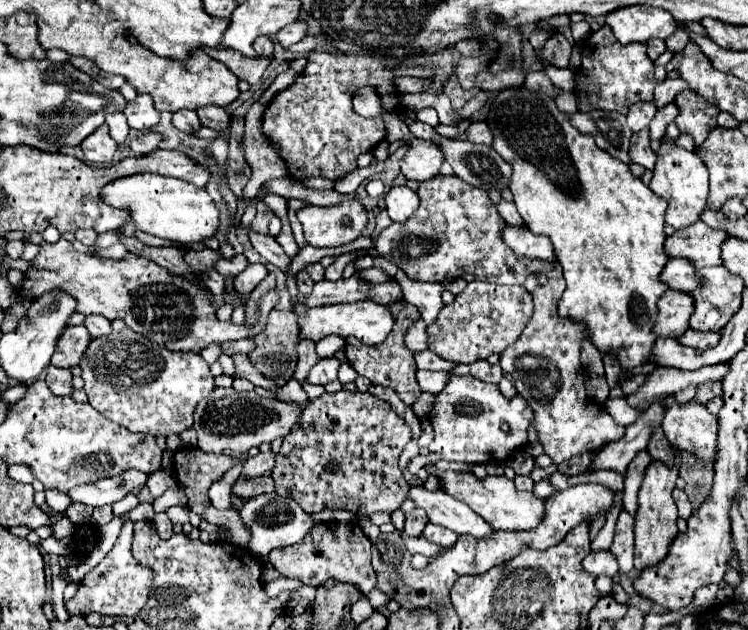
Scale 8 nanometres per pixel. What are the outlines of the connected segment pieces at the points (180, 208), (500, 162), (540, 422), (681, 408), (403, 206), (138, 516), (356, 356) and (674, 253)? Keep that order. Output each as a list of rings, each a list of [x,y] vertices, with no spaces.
[[[140,173],[132,177],[122,177],[102,189],[102,197],[108,205],[130,209],[132,221],[138,231],[164,237],[178,243],[200,243],[210,239],[220,229],[220,211],[206,189],[198,189],[192,183],[162,177],[154,173]]]
[[[414,121],[414,123],[410,125],[410,131],[412,131],[412,135],[416,135],[416,137],[420,137],[420,139],[432,139],[432,141],[436,141],[436,143],[442,147],[442,151],[444,151],[444,155],[446,155],[446,161],[452,165],[454,173],[456,173],[462,181],[466,181],[466,183],[470,183],[470,185],[474,185],[474,187],[478,187],[478,189],[492,191],[494,185],[498,183],[498,179],[510,179],[510,175],[512,175],[510,163],[506,163],[506,161],[504,161],[492,147],[488,147],[488,145],[474,145],[474,143],[464,143],[464,141],[450,141],[450,139],[446,139],[446,137],[440,137],[440,135],[434,131],[434,127],[430,127],[430,125],[422,123],[422,121]]]
[[[548,279],[544,285],[528,285],[528,291],[534,297],[534,313],[516,343],[502,351],[500,367],[504,377],[514,383],[516,391],[534,409],[534,425],[544,453],[552,457],[552,463],[560,465],[584,451],[598,449],[604,443],[620,439],[624,435],[624,427],[614,423],[600,403],[592,403],[586,397],[586,371],[580,363],[580,341],[586,337],[586,329],[556,313],[554,299],[560,299],[564,281]]]
[[[666,397],[666,417],[662,421],[662,429],[668,437],[668,441],[672,443],[672,447],[676,447],[678,451],[688,451],[690,455],[698,457],[698,463],[716,463],[718,459],[718,419],[700,403],[690,401],[686,405],[676,403],[674,397]]]
[[[392,187],[386,193],[386,211],[392,221],[404,223],[418,209],[418,195],[408,187]]]
[[[140,503],[137,507],[130,509],[128,513],[120,515],[122,523],[124,519],[130,519],[130,521],[152,521],[154,518],[154,509],[152,509],[152,504],[150,503]]]
[[[406,301],[394,303],[394,305],[390,305],[390,309],[392,309],[392,313],[396,315],[396,325],[394,325],[392,333],[388,335],[388,339],[386,339],[384,343],[380,343],[380,345],[364,345],[364,343],[360,343],[358,339],[346,339],[344,351],[346,351],[348,363],[356,369],[358,375],[368,377],[374,385],[382,385],[382,387],[394,389],[394,391],[398,393],[398,397],[400,397],[406,405],[412,405],[412,403],[418,399],[418,395],[420,395],[422,391],[420,391],[418,381],[416,381],[416,371],[418,371],[418,367],[416,367],[416,363],[414,363],[414,353],[404,345],[404,335],[406,335],[406,331],[420,319],[420,311],[418,311],[414,305],[406,303]]]
[[[696,221],[666,239],[666,253],[670,257],[688,257],[696,267],[720,267],[722,243],[728,237],[730,235],[726,235],[726,231],[712,229],[706,227],[706,223]]]

